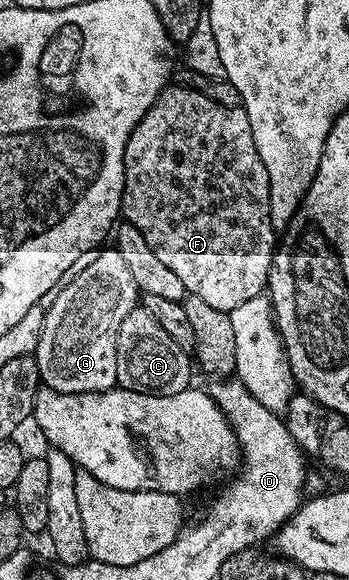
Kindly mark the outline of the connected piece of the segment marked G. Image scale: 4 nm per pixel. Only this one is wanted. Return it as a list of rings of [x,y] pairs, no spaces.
[[[114,247],[100,248],[90,260],[74,276],[64,280],[58,292],[50,298],[51,306],[46,306],[40,342],[37,343],[33,354],[39,368],[40,382],[61,395],[65,393],[98,395],[104,393],[106,389],[116,388],[117,331],[121,331],[125,315],[129,315],[129,311],[137,308],[137,302],[141,297],[137,283],[133,283],[133,274],[129,272],[129,266]]]

